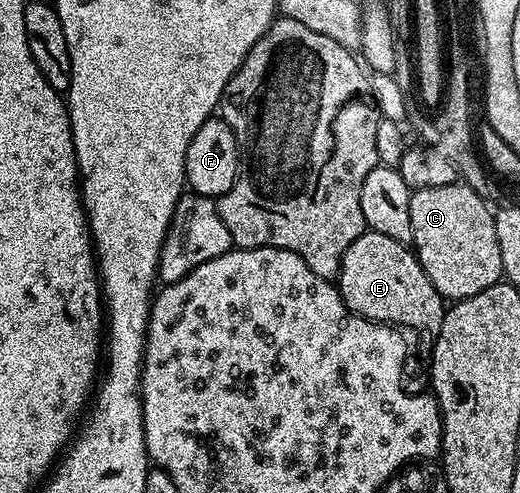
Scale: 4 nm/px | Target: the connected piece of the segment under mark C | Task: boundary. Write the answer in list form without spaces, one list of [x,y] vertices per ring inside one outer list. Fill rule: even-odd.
[[[459,181],[446,184],[442,188],[422,188],[413,190],[410,196],[410,232],[411,249],[416,259],[422,264],[426,276],[434,284],[434,288],[445,300],[469,298],[501,281],[504,265],[502,264],[502,248],[498,246],[496,231],[496,215],[493,207],[474,188]]]

